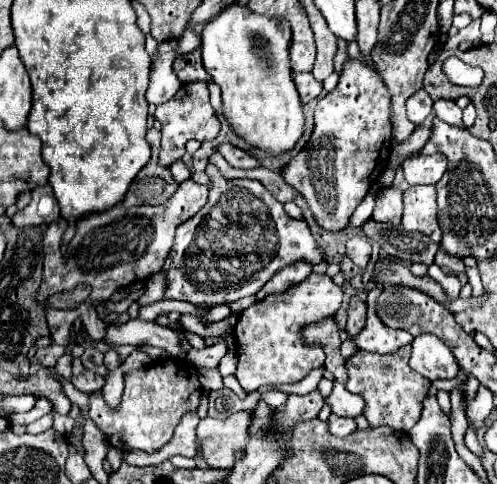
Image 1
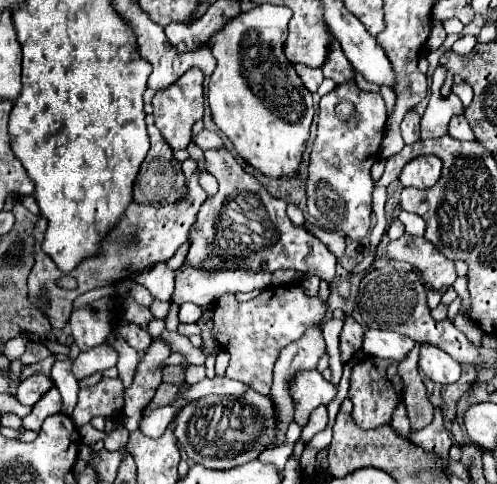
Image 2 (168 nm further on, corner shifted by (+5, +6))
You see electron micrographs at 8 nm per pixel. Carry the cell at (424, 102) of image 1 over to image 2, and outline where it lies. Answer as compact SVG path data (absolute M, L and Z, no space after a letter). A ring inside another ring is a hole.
M414 108L406 112L400 130L402 130L402 138L406 144L414 144L420 140L420 116Z

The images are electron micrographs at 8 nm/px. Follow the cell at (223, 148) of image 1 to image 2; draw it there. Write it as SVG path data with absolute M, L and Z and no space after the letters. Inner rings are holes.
M202 130L202 132L194 138L194 142L196 142L202 150L222 148L222 146L224 146L224 144L222 144L222 138L220 138L218 134L214 134L214 132L208 132L208 130Z

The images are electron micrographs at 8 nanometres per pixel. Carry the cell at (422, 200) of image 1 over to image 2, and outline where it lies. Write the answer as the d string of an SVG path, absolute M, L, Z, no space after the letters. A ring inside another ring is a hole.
M400 210L398 220L404 224L404 228L406 228L408 234L412 234L412 236L424 236L426 222L424 222L424 218L418 218L418 214L410 214L406 210Z

